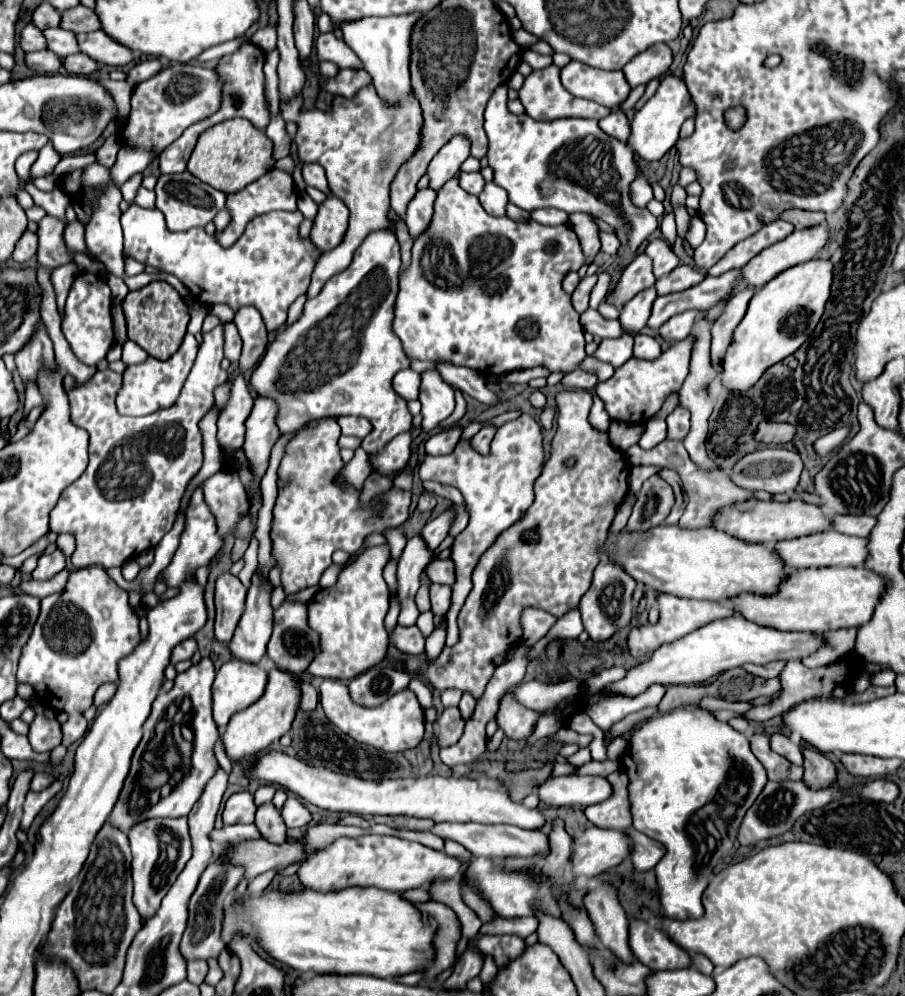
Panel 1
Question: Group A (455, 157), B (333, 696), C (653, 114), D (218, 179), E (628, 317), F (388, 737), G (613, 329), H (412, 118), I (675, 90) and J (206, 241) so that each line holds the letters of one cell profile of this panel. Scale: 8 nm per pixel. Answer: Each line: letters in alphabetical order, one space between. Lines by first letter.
A
B F
C I
D
E
G
H
J

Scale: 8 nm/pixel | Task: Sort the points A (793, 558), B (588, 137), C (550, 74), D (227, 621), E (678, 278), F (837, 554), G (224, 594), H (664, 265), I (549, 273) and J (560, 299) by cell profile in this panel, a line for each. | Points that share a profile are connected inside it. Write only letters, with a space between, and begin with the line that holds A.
A F
B
C
D G
E
H
I J

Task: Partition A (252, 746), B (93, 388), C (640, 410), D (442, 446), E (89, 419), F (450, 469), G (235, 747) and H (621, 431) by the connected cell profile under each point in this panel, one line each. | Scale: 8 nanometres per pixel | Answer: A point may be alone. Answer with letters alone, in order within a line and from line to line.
A G
B E
C
D
F
H

